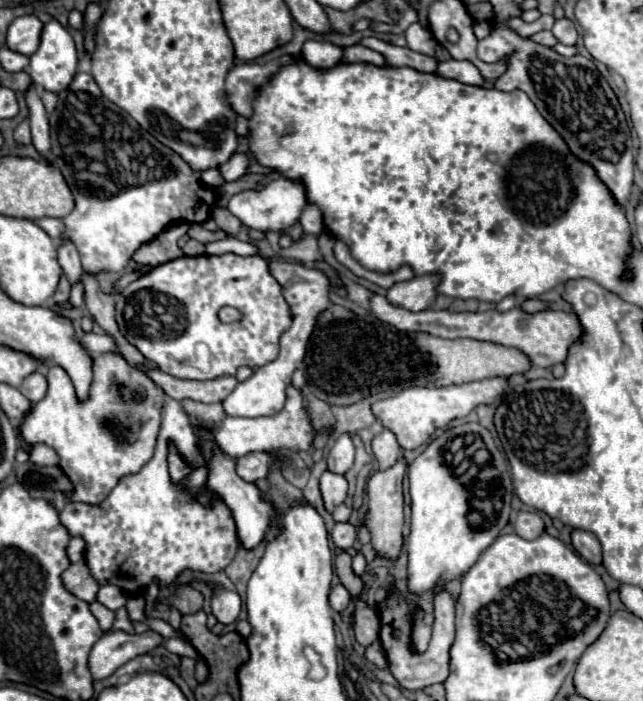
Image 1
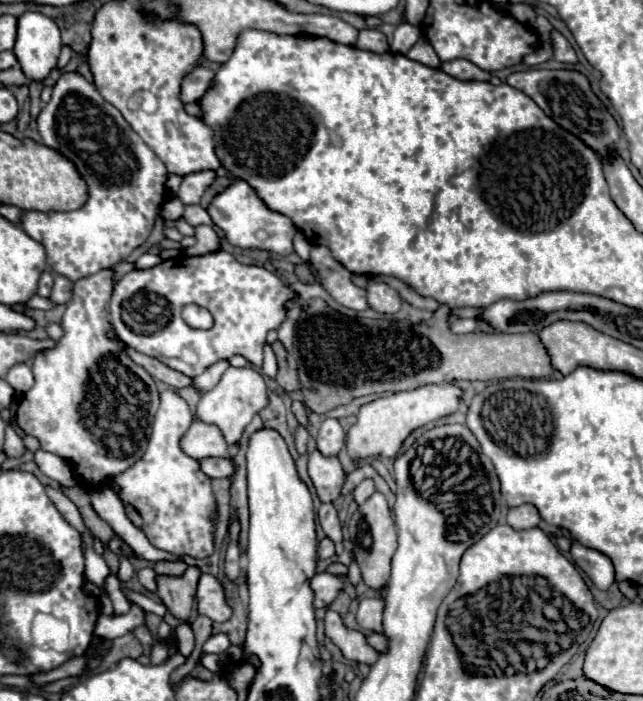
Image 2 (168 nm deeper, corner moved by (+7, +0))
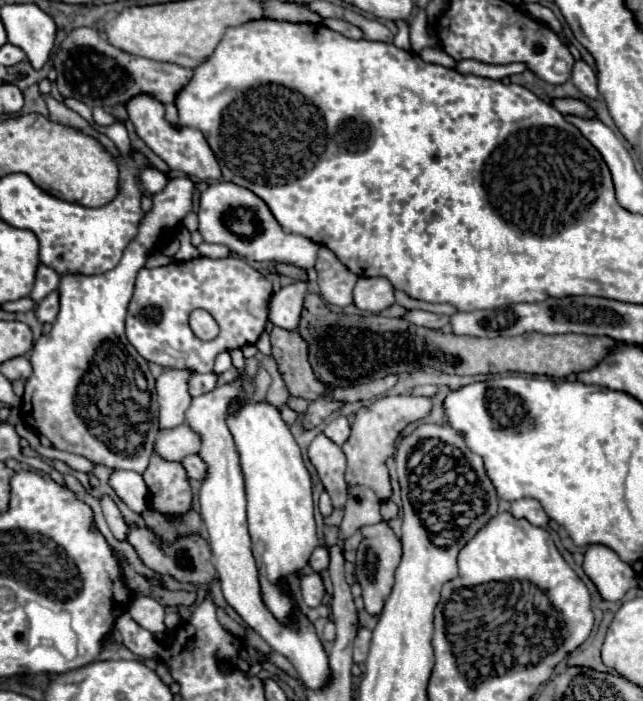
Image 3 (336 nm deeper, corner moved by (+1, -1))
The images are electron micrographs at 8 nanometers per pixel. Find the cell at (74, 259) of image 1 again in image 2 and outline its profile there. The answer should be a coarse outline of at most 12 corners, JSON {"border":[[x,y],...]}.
{"border":[[54,275],[50,299],[56,305],[72,299],[74,283]]}

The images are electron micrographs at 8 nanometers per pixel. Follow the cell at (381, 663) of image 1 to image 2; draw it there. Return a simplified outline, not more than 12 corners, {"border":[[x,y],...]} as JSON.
{"border":[[336,611],[326,613],[326,635],[346,659],[376,663],[366,635],[348,629]]}

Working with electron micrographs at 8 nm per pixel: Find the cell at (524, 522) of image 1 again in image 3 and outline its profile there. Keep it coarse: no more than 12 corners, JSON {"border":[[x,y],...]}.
{"border":[[534,498],[512,502],[516,518],[534,526],[546,526],[548,514]]}

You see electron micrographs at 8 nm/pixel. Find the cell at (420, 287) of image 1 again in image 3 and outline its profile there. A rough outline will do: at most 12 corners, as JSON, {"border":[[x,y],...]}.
{"border":[[358,278],[356,308],[378,314],[394,302],[386,278]]}

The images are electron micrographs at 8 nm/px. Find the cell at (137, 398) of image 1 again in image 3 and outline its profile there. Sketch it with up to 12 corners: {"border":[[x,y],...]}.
{"border":[[152,196],[120,264],[62,274],[22,418],[58,450],[144,472],[158,434],[126,340],[138,270],[192,210]]}

